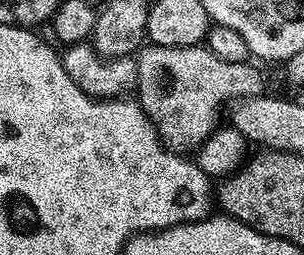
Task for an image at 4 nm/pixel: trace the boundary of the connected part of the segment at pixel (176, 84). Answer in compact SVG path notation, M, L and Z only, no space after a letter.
M146 45L136 55L137 85L135 98L142 110L153 122L157 135L168 149L174 152L196 151L218 129L221 109L232 98L244 100L262 93L261 74L249 62L231 64L231 60L219 60L204 45L187 48L167 48L166 46Z

